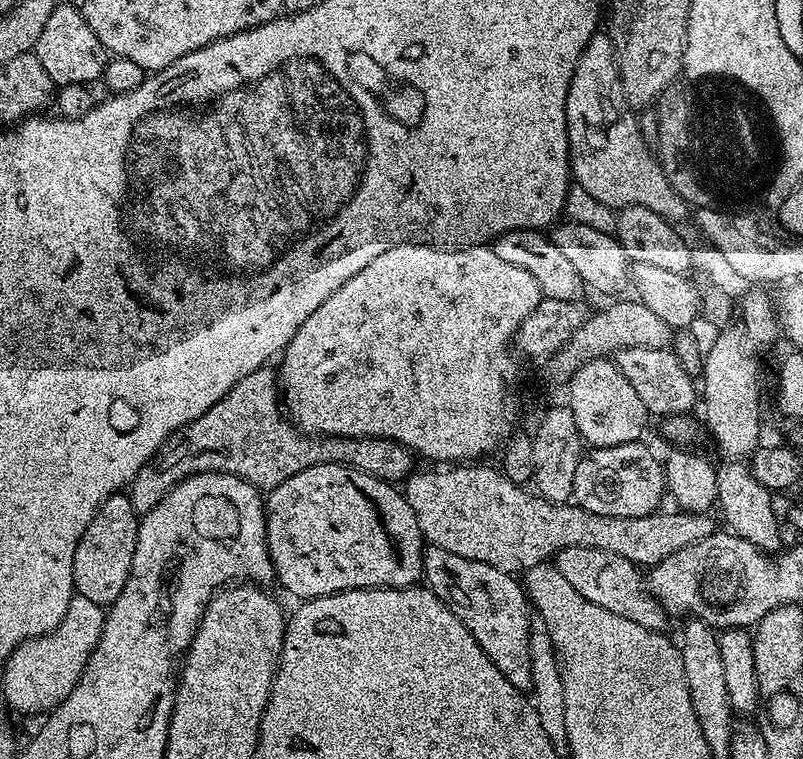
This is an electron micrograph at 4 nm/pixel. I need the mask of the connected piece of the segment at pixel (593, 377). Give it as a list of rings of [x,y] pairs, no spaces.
[[[601,358],[586,362],[586,366],[572,375],[566,391],[566,407],[574,414],[581,441],[592,448],[622,446],[626,442],[640,440],[644,427],[650,423],[646,406],[642,406],[642,398],[638,398],[634,386],[630,386],[630,378],[618,370],[615,359]]]

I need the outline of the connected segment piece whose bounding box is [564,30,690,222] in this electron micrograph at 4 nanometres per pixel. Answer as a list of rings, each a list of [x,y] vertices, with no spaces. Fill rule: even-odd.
[[[598,30],[590,38],[566,94],[568,166],[575,187],[586,190],[590,198],[606,202],[617,210],[626,206],[646,206],[667,220],[689,219],[688,200],[672,189],[664,167],[639,134],[637,113],[628,107],[622,90],[616,51],[607,31]]]

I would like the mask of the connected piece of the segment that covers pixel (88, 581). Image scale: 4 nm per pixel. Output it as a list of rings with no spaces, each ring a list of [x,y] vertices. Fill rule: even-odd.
[[[117,494],[100,504],[96,517],[86,526],[82,538],[78,538],[78,550],[74,550],[72,587],[75,595],[90,598],[90,602],[98,602],[101,606],[111,606],[115,602],[132,569],[139,529],[138,513],[128,495]]]

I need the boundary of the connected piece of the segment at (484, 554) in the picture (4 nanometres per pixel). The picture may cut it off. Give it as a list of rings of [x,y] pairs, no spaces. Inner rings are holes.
[[[452,466],[449,467],[452,468],[449,472],[420,472],[420,470],[416,470],[407,480],[403,481],[402,491],[406,502],[410,502],[410,510],[414,510],[414,518],[418,518],[418,526],[422,530],[425,541],[431,547],[450,550],[450,554],[458,554],[458,558],[470,558],[474,562],[486,562],[486,566],[494,566],[494,570],[523,574],[529,572],[534,566],[549,563],[557,552],[567,548],[597,548],[598,550],[606,550],[610,554],[618,554],[618,558],[626,558],[637,566],[651,566],[661,564],[666,558],[670,558],[670,554],[678,554],[678,550],[686,550],[686,546],[694,546],[694,542],[702,542],[702,538],[710,538],[718,528],[718,524],[711,520],[711,515],[708,512],[682,512],[679,510],[664,512],[665,510],[657,510],[651,512],[648,516],[599,516],[572,502],[551,504],[549,500],[544,500],[539,494],[533,494],[531,491],[529,491],[530,493],[524,492],[528,490],[525,490],[521,485],[510,482],[510,478],[506,478],[504,473],[495,467],[492,467],[493,469],[476,467],[480,466]]]

